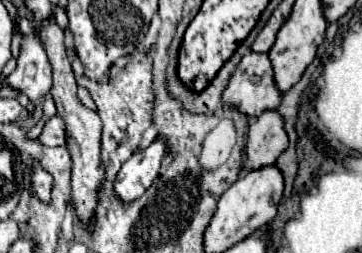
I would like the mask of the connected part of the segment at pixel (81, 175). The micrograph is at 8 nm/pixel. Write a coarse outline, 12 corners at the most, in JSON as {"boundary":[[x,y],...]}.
{"boundary":[[45,21],[39,39],[53,65],[51,95],[67,123],[71,195],[91,225],[105,181],[103,123],[77,99],[63,29]]}

